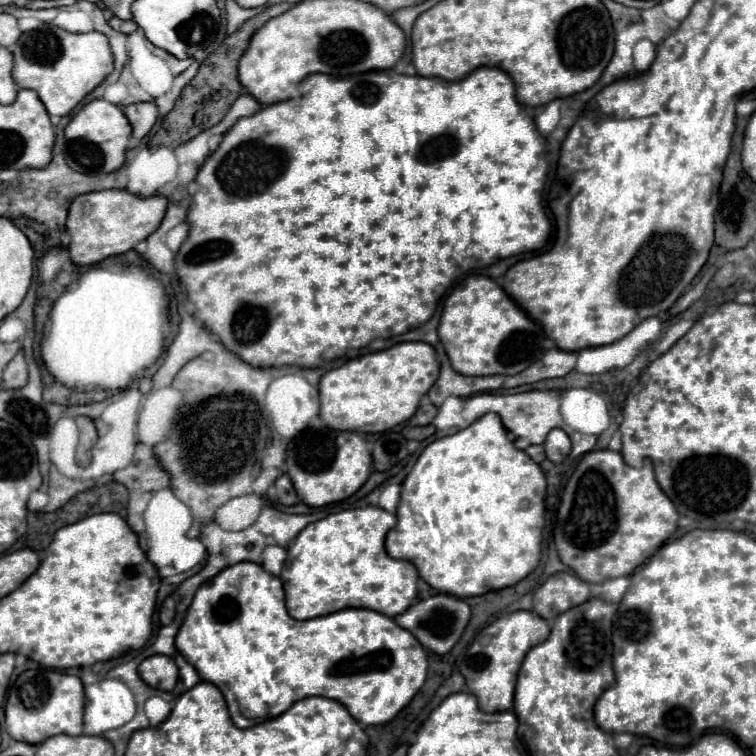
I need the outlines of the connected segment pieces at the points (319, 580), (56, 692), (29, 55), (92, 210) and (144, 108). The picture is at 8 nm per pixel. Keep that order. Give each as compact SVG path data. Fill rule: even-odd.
M368 505L360 509L346 509L332 513L320 521L308 523L288 547L288 559L280 573L286 589L286 607L294 619L314 619L346 607L364 607L388 617L404 613L418 595L418 571L408 561L388 557L384 551L386 533L396 525L396 515L380 507Z
M36 669L24 671L18 675L14 685L8 691L6 701L6 733L16 741L26 741L32 745L42 743L52 735L82 735L82 713L84 713L84 687L76 675L54 671L54 669Z
M42 25L36 31L24 33L16 45L12 45L12 53L14 53L14 69L12 69L12 77L18 83L18 87L22 89L32 89L38 93L40 101L44 103L46 111L50 115L68 115L92 89L96 89L110 73L112 73L112 51L108 47L108 39L104 39L104 35L92 31L92 33L82 33L82 35L74 35L68 33L60 27L54 25Z
M106 189L78 195L68 213L66 229L70 233L70 257L78 265L92 265L112 255L122 255L150 237L166 215L168 199L162 195L138 197L126 189Z
M142 101L142 103L132 103L124 107L124 113L128 117L128 121L132 123L132 135L136 141L140 141L156 123L158 119L158 107L150 101Z

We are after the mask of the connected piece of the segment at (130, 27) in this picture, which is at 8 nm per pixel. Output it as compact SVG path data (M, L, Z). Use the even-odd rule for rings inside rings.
M112 17L112 19L110 19L110 25L112 25L116 31L120 31L120 33L132 33L132 31L138 29L138 25L136 25L134 21L124 21L124 19L118 19L118 17Z

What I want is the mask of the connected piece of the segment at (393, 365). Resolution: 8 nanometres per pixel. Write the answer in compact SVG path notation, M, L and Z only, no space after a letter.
M398 343L390 349L350 359L342 367L332 369L322 375L322 379L318 383L318 391L320 391L320 413L318 415L326 423L326 427L330 427L334 431L384 433L384 431L408 421L416 413L420 399L428 393L428 389L436 381L438 373L440 373L438 361L436 361L432 345L428 345L428 343Z

